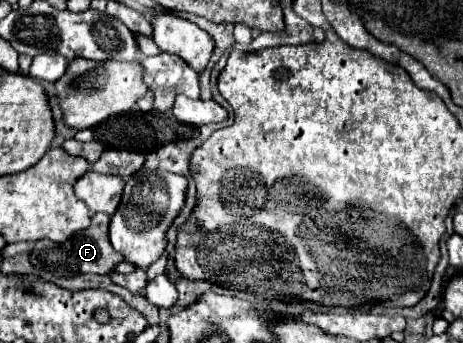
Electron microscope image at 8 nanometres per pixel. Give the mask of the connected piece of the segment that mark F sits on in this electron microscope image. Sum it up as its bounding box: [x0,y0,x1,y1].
[30,214,124,278]

